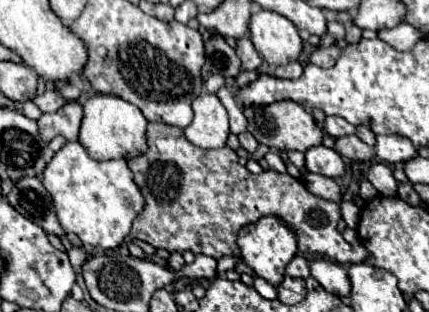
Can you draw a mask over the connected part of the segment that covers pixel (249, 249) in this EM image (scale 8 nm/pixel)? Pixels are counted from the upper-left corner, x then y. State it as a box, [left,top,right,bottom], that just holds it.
[238,215,298,287]

